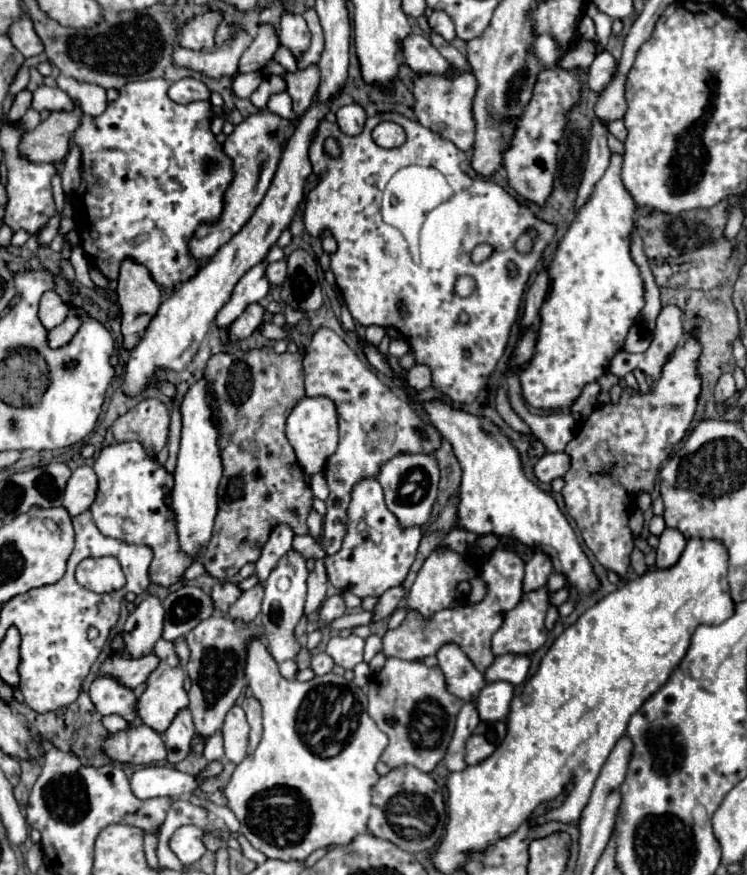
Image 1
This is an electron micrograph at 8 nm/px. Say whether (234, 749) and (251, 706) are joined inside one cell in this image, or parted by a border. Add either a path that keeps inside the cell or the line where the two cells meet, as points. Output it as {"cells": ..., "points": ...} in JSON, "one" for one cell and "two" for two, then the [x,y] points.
{"cells":"two","points":[[239,703],[240,706],[243,708],[243,711],[245,711],[246,713],[246,718],[250,727],[248,754]]}

